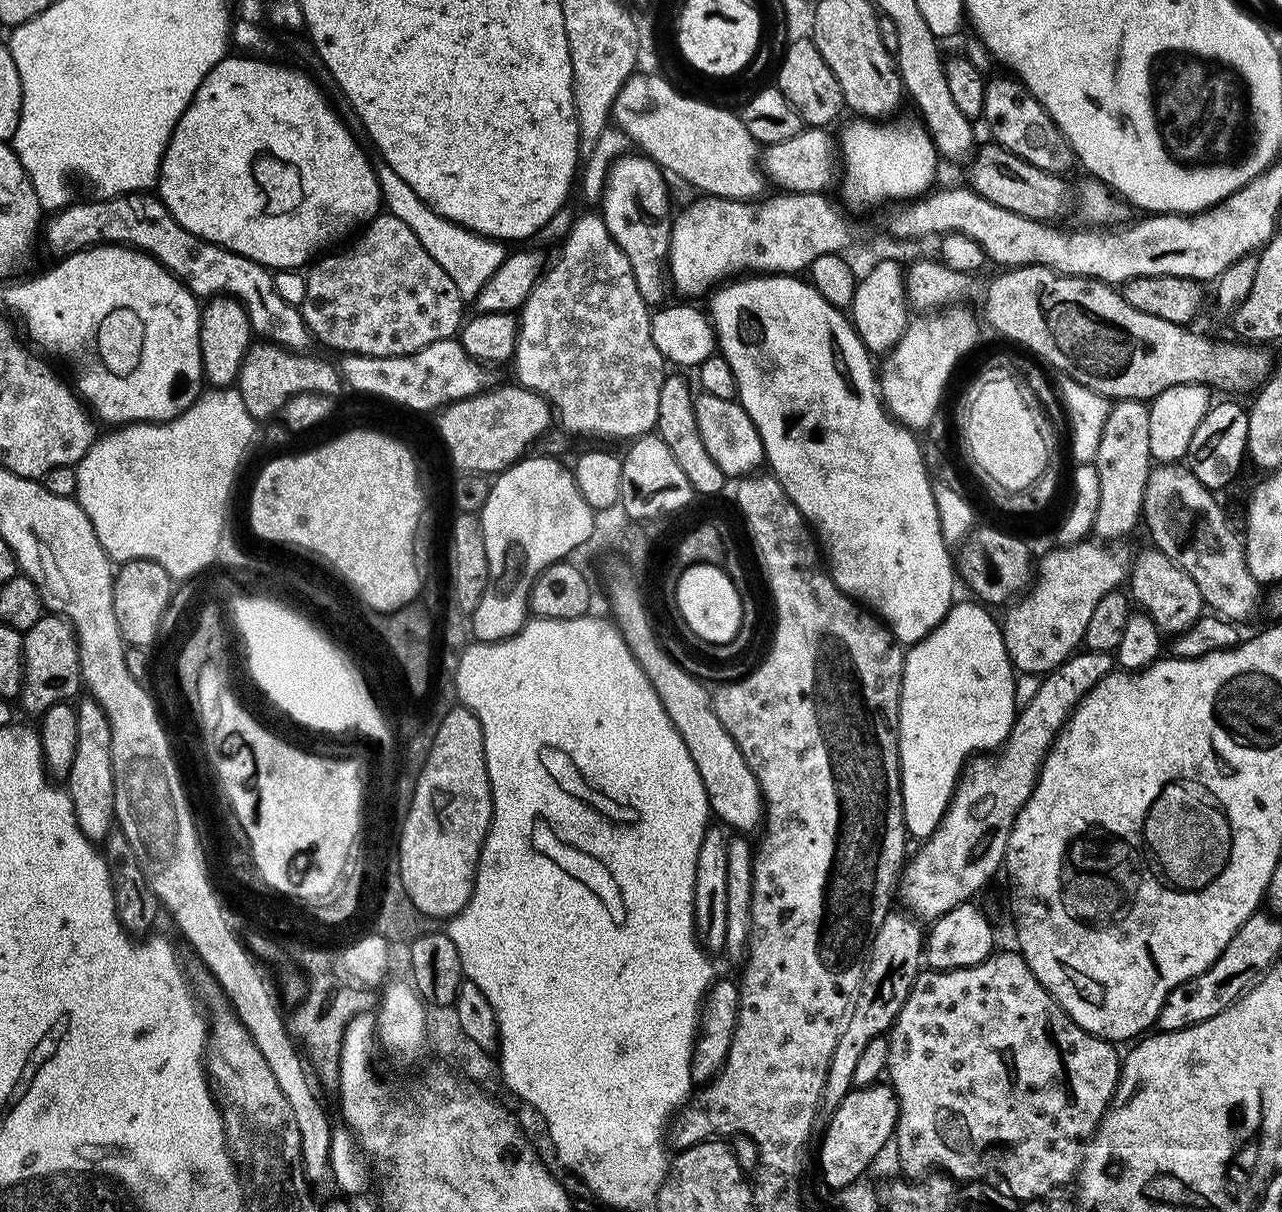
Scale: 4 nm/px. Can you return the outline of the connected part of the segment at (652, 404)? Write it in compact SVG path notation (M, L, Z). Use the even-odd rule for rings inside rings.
M593 212L573 222L556 261L545 267L520 305L510 367L516 371L515 383L519 387L537 392L548 401L558 417L559 427L569 437L635 438L651 433L656 427L666 361L658 346L654 346L653 313L638 294L630 258L626 258L614 238L610 238L603 215Z

